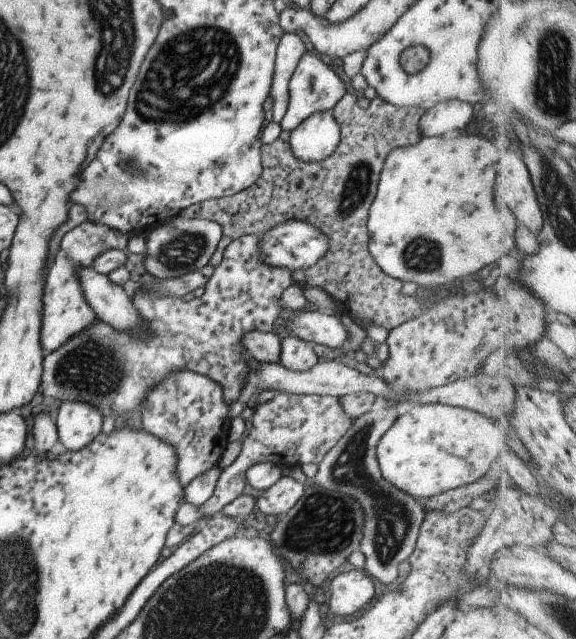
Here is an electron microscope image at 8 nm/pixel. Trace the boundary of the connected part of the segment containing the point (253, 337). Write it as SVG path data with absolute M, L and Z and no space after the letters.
M250 331L242 335L242 345L249 357L261 363L279 363L282 340L272 332Z

